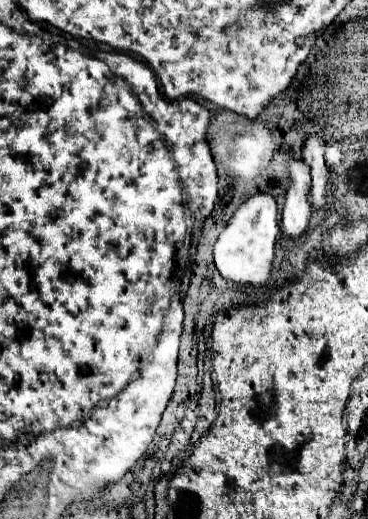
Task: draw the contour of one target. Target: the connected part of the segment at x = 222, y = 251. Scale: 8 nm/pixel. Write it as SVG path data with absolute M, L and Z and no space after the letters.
M264 192L250 196L236 210L236 214L230 218L228 226L220 234L218 242L214 244L214 264L220 276L254 290L262 288L270 276L274 260L274 244L278 236L280 236L280 226L278 226L276 200Z

